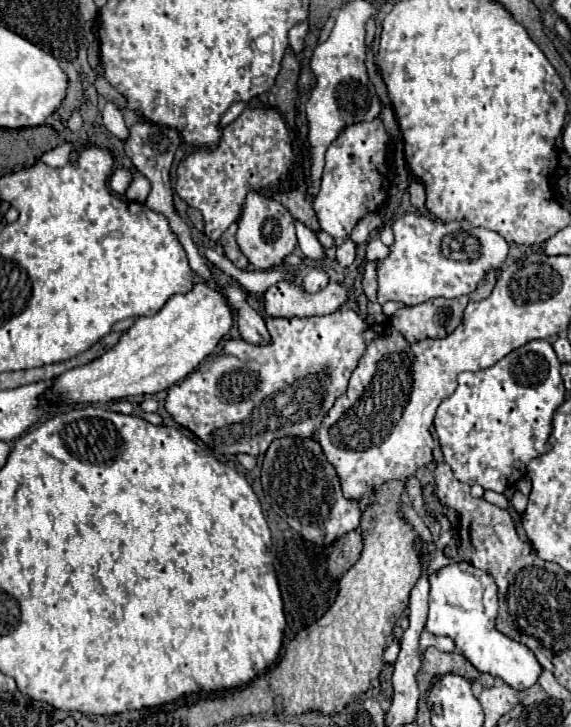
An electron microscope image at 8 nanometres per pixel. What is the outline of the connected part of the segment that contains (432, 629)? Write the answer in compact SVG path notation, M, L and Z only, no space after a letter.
M460 562L436 570L430 576L430 610L426 630L436 636L452 638L456 648L480 672L498 676L516 690L530 688L532 684L536 684L542 666L524 644L514 642L508 636L500 634L500 630L496 630L496 618L490 618L482 606L482 592L482 582L472 564Z

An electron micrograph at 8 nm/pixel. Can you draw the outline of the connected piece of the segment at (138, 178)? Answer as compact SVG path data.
M132 168L132 174L134 174L134 182L130 184L130 188L128 188L128 192L126 192L126 198L128 198L128 200L134 200L134 202L144 202L144 200L146 200L146 194L150 192L150 184L148 184L148 180L146 180L140 172L136 172L134 168Z

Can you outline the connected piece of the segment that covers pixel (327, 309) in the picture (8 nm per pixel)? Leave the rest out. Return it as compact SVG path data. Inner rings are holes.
M280 280L264 292L264 312L270 318L308 318L336 312L346 300L346 288L328 284L324 290L310 294L290 280Z

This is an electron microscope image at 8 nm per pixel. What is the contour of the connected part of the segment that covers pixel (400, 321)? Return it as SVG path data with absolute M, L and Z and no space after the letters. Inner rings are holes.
M434 300L400 308L390 322L408 342L416 342L420 338L440 338L444 334L444 324L438 318L438 306Z

